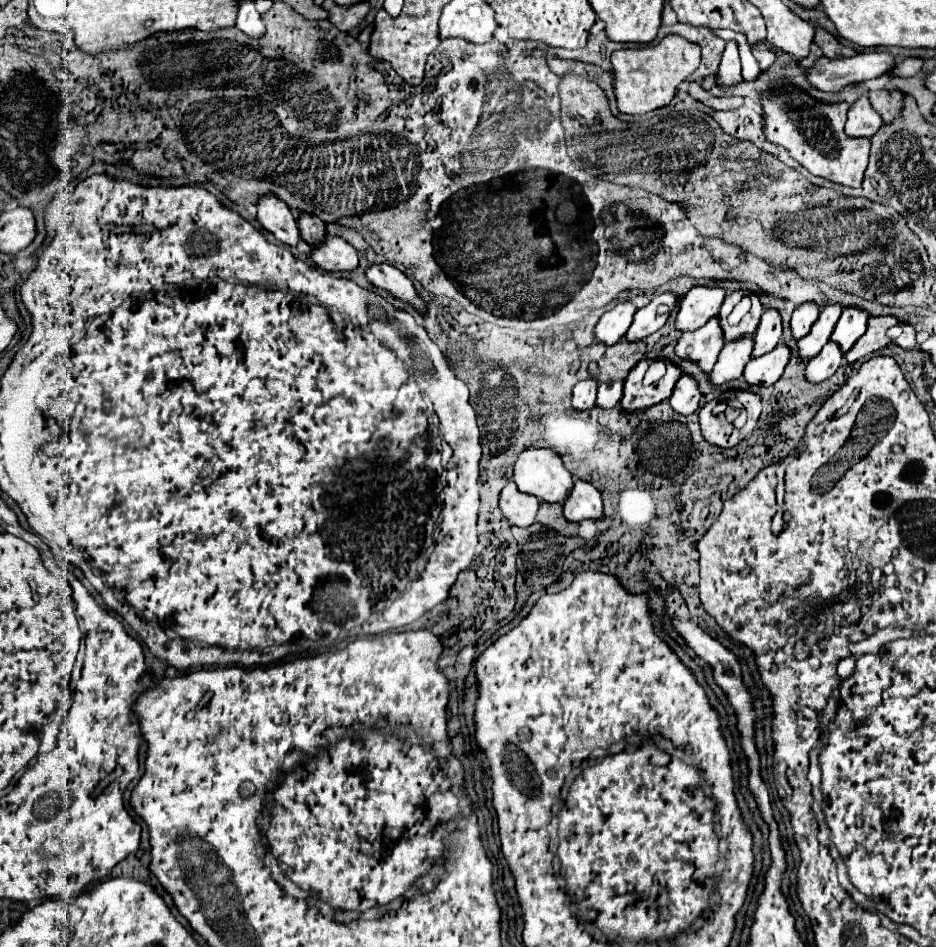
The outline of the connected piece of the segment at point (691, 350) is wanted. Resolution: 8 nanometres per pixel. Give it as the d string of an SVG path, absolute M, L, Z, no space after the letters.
M713 316L705 326L697 328L697 332L681 332L675 352L681 358L697 360L705 372L711 372L723 346L725 336L721 336L719 316Z

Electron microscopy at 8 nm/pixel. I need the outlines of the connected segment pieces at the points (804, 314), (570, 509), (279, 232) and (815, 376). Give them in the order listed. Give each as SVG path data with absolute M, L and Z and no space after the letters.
M799 304L797 308L795 308L795 312L793 312L793 316L791 316L791 330L793 330L793 336L799 340L799 338L803 338L807 332L809 332L809 328L811 328L811 324L817 320L817 316L819 316L819 310L821 308L817 308L815 304Z
M575 480L573 488L569 488L569 500L563 504L563 514L571 522L581 522L585 518L601 518L603 516L603 502L601 492L585 480Z
M273 192L259 196L259 200L257 200L257 220L279 242L289 244L289 246L297 246L297 242L301 238L299 228L297 228L297 220L293 218L289 206L279 196L275 196Z
M829 340L825 344L825 348L813 356L813 360L807 362L807 380L813 384L819 384L823 380L827 380L829 376L833 376L837 372L837 368L841 366L843 360L843 352L841 348L837 348L837 344L833 344L833 340Z

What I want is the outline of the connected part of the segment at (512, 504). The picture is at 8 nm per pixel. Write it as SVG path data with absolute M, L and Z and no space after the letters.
M507 480L505 488L499 494L499 508L509 520L509 524L515 526L529 526L535 522L535 514L539 510L539 500L535 496L523 496L523 492L513 484L513 480Z

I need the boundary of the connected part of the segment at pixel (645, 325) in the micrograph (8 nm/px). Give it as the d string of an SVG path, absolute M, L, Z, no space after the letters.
M663 292L659 296L655 296L645 308L637 310L635 320L631 324L631 328L627 330L625 338L635 342L641 340L653 332L657 332L669 318L669 314L675 310L675 306L679 304L679 296L673 292Z

